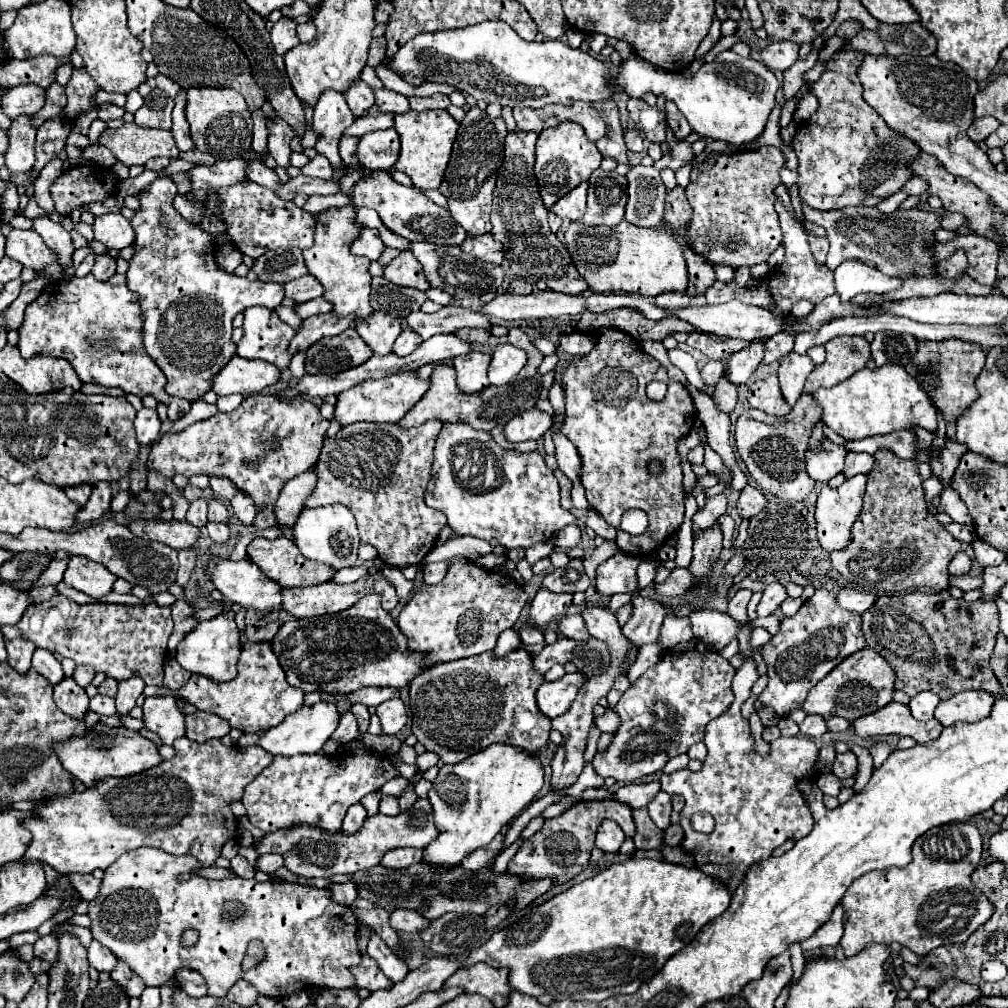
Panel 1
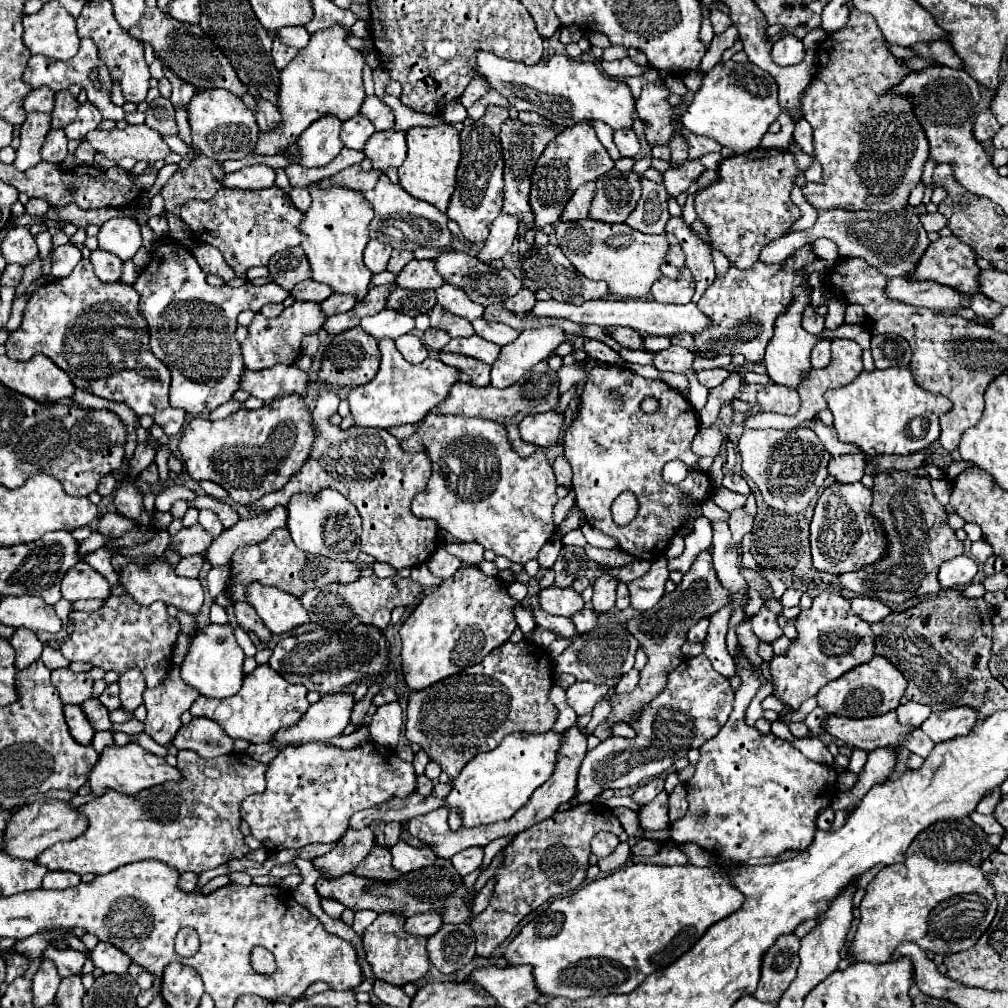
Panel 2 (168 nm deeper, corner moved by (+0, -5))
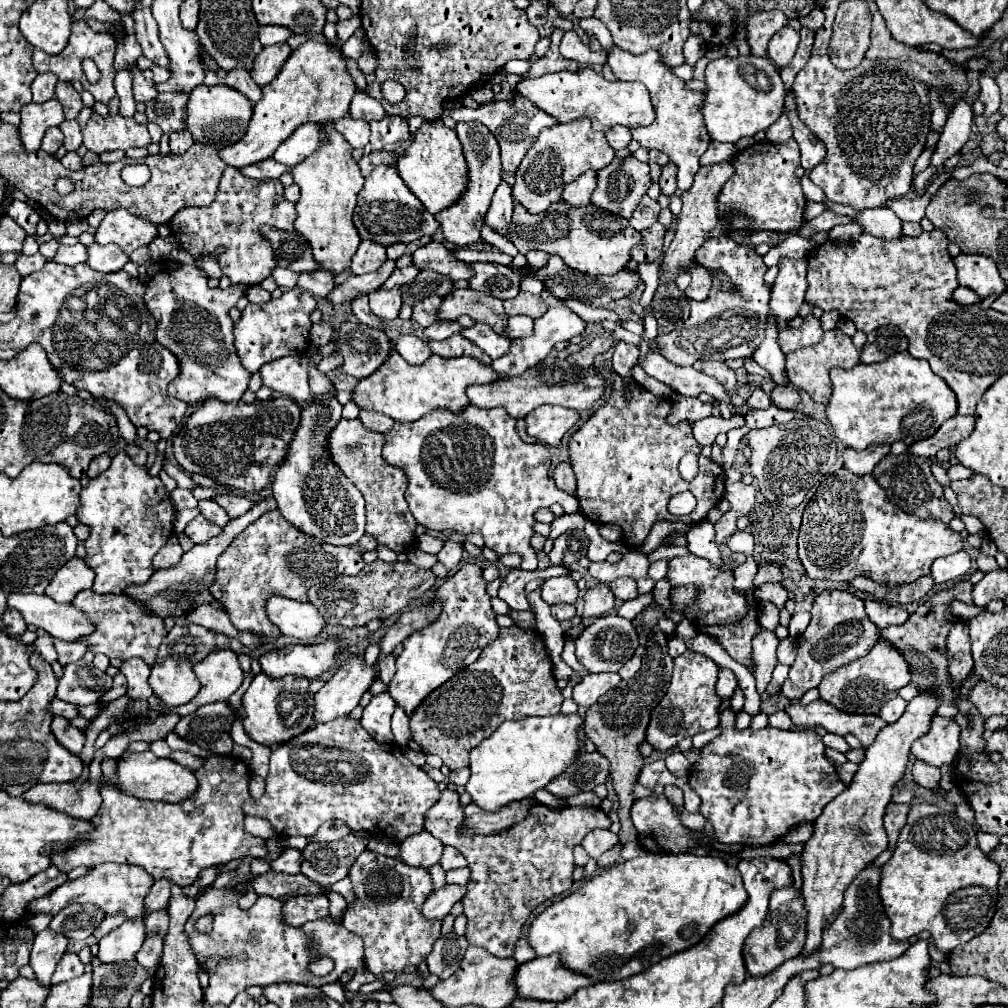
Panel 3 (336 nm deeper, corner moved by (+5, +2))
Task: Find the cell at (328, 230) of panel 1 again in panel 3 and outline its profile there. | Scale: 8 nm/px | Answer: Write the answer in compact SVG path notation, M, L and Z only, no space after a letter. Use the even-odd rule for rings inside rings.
M324 122L322 132L326 134L326 142L290 170L294 184L300 186L300 200L296 202L298 218L294 228L310 242L320 268L340 274L350 268L350 260L360 244L360 236L352 224L352 214L356 208L356 196L364 186L364 176L352 158L352 146L340 132L336 132L334 122Z

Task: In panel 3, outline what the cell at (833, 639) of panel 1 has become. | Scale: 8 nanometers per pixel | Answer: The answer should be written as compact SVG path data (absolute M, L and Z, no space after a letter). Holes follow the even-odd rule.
M822 592L820 596L816 596L810 614L812 620L806 632L798 636L796 662L792 664L790 674L780 690L788 700L800 700L802 694L810 688L816 688L826 674L838 670L840 666L852 660L866 656L872 650L872 646L880 640L880 630L868 620L864 612L864 602L850 592Z

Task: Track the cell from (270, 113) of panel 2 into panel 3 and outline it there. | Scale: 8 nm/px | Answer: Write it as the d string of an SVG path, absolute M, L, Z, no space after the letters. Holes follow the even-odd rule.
M234 68L228 72L228 76L222 80L226 86L242 92L252 104L256 104L262 96L262 88L252 80L250 72L244 70L244 68Z

